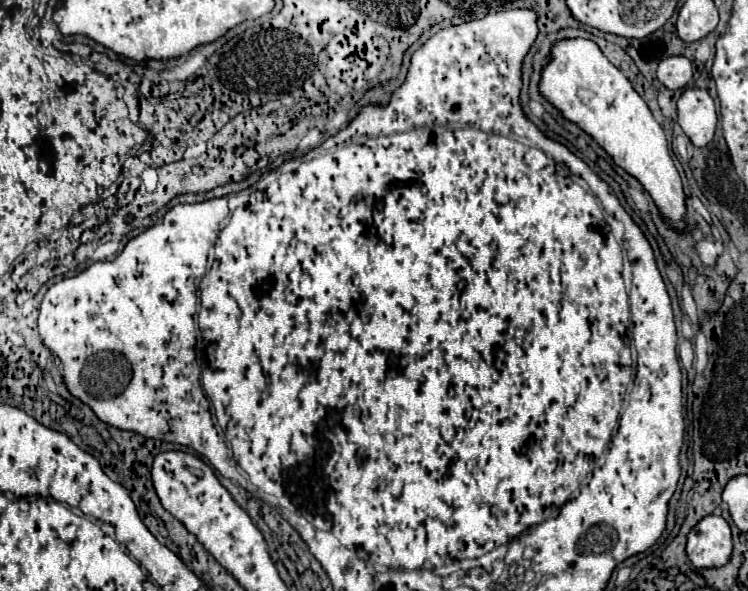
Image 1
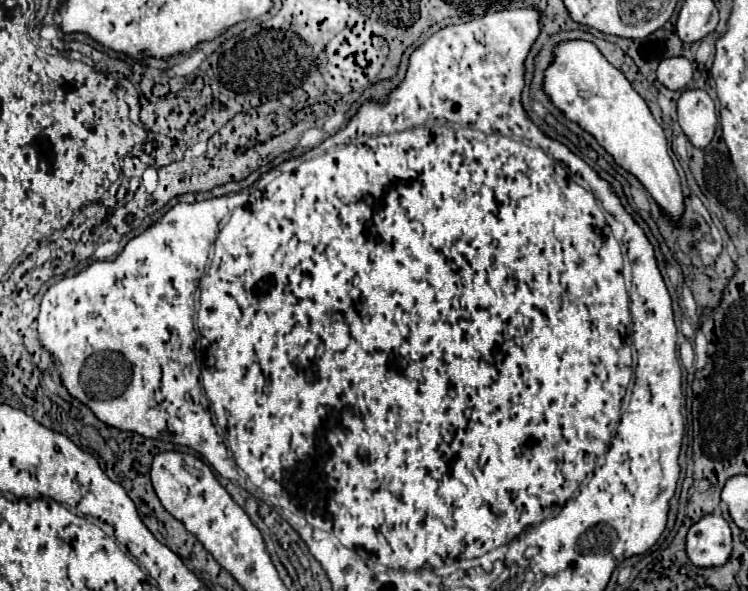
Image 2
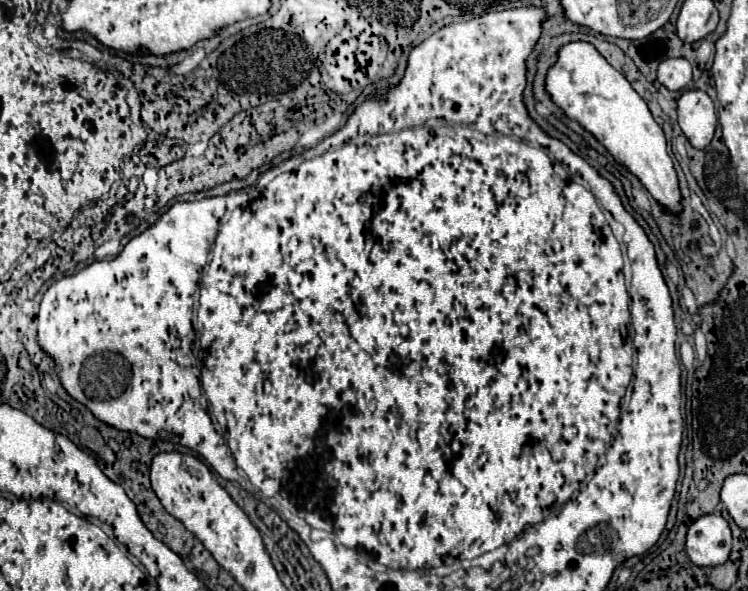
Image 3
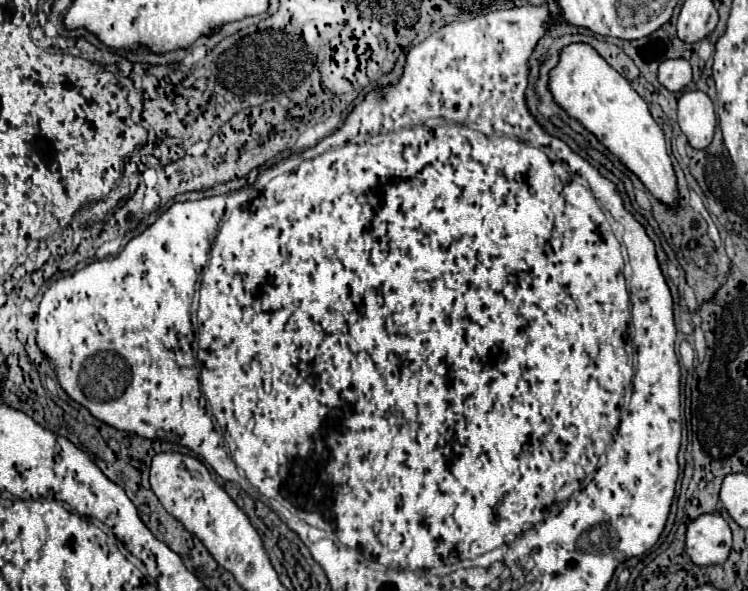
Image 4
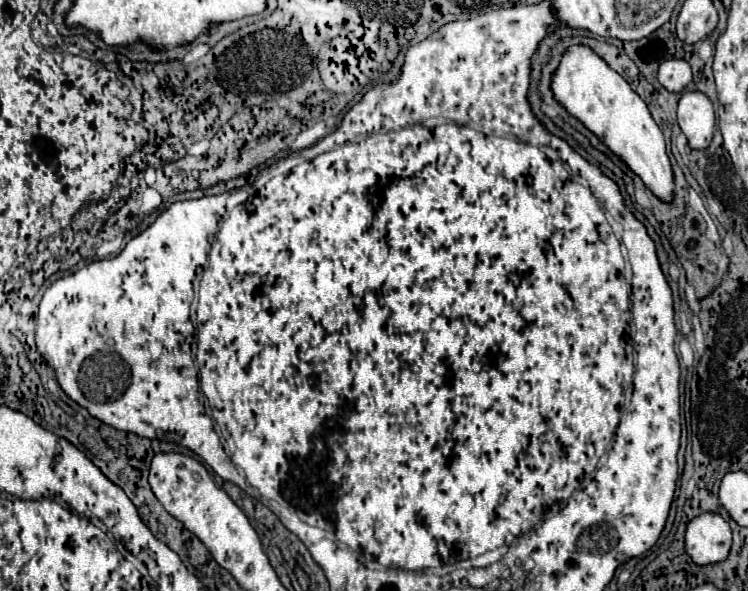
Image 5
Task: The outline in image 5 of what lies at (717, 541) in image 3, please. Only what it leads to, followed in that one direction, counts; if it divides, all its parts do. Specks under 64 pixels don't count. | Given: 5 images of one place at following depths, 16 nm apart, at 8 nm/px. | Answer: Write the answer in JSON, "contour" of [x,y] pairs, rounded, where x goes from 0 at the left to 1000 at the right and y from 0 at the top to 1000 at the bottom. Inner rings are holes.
{"contour":[[[944,866],[922,880],[917,893],[917,937],[933,958],[960,954],[973,944],[979,924],[979,900],[973,883],[957,870]]]}

